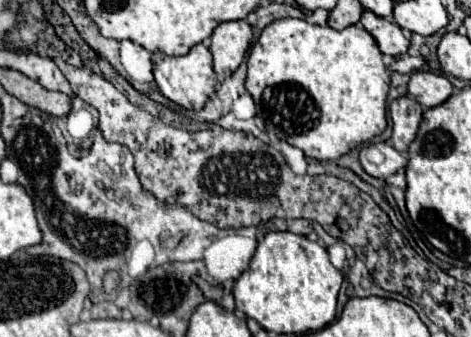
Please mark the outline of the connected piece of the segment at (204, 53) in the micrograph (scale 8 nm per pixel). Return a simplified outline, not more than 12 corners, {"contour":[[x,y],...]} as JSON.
{"contour":[[196,44],[178,58],[154,52],[168,100],[202,110],[218,84],[212,54]]}

